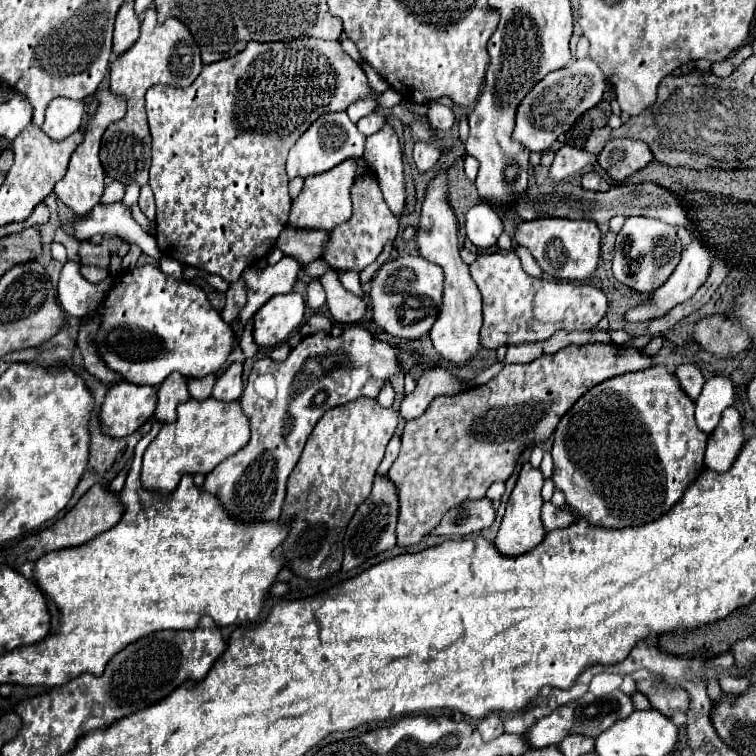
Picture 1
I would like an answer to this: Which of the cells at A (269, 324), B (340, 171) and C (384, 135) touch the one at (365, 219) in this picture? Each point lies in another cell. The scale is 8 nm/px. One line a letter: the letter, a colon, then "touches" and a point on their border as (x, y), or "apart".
A: apart
B: touches (352, 207)
C: touches (383, 195)

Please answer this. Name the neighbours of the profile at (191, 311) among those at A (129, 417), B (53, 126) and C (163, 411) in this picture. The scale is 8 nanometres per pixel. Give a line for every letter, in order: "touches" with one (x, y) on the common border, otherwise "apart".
A: touches (140, 384)
B: apart
C: touches (172, 373)

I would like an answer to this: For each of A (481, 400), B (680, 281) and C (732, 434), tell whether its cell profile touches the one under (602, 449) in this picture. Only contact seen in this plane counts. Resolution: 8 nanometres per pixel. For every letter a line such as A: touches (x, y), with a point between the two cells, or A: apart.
A: touches (596, 385)
B: apart
C: touches (705, 452)

